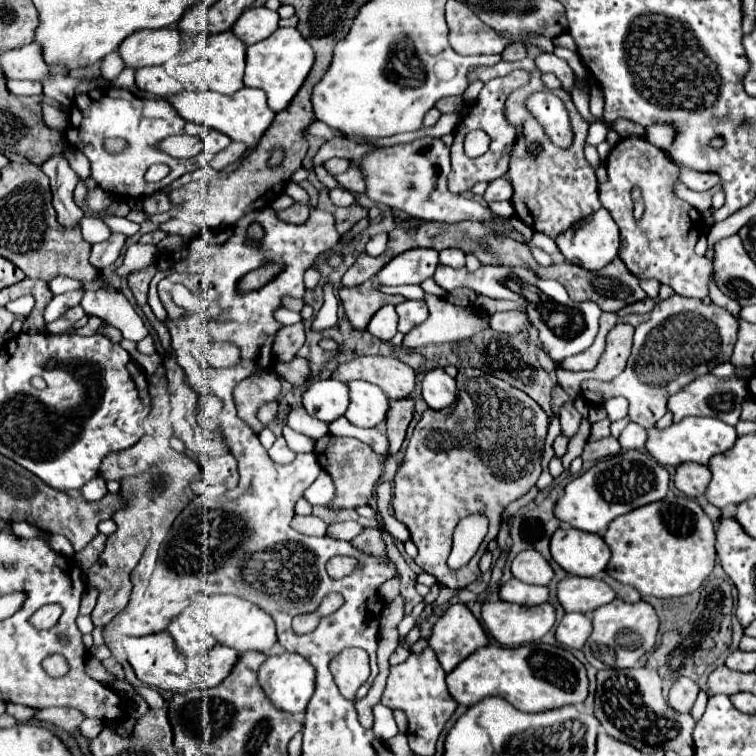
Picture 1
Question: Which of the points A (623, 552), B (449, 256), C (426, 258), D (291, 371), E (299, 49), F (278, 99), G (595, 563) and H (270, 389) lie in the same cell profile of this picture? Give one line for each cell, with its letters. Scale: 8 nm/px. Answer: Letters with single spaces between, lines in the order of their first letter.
A
B
C
D
E F
G
H

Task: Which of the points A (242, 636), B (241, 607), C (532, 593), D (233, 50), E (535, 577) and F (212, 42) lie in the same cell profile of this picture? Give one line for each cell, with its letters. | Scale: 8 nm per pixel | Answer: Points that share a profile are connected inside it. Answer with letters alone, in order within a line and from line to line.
A B
C
D F
E

